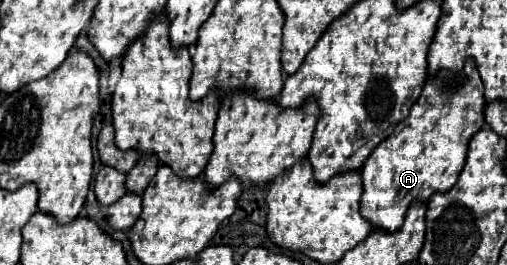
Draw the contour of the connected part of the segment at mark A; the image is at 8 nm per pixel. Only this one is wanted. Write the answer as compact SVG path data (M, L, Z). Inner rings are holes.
M473 59L465 63L465 73L469 79L457 87L449 87L447 79L429 79L409 117L363 163L361 215L373 229L397 231L413 203L427 203L433 193L445 193L457 183L465 165L469 139L485 127L483 81L475 71Z

